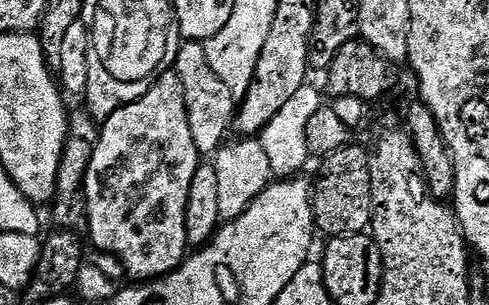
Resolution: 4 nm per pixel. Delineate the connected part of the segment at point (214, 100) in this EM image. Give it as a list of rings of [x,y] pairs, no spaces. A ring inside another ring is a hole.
[[[179,46],[172,59],[172,67],[177,71],[180,85],[184,89],[188,129],[192,129],[192,141],[196,145],[199,156],[213,156],[218,148],[223,146],[225,139],[222,138],[232,131],[236,100],[232,97],[228,85],[224,85],[224,81],[220,81],[220,77],[212,73],[212,65],[208,65],[205,46],[202,46],[199,51],[186,51]]]

